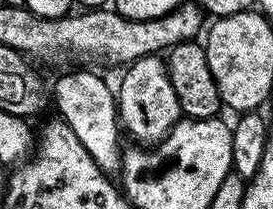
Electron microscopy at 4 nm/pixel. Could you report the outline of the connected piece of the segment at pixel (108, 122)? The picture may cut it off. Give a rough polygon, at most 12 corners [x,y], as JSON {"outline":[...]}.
{"outline":[[95,71],[56,81],[58,114],[102,171],[121,167],[117,95]]}

